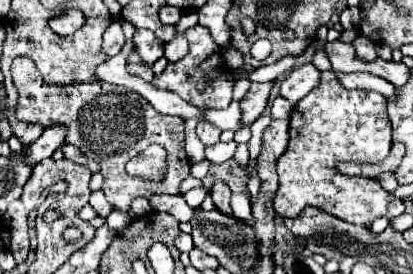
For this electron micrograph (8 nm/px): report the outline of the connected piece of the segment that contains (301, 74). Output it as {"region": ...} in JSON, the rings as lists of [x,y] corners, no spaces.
{"region":[[[302,64],[298,68],[294,68],[280,86],[280,96],[286,98],[292,106],[298,104],[298,100],[302,100],[310,90],[314,90],[318,86],[320,80],[320,72],[314,68],[314,64]]]}

